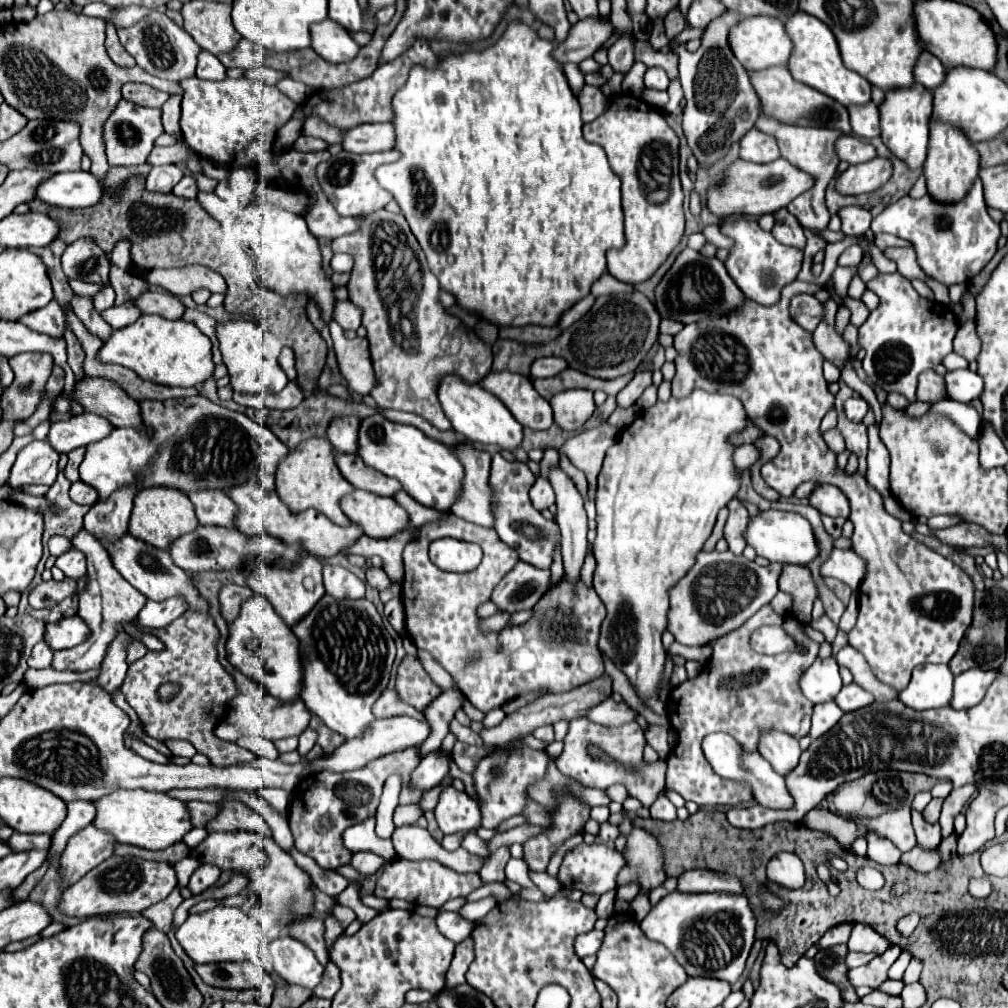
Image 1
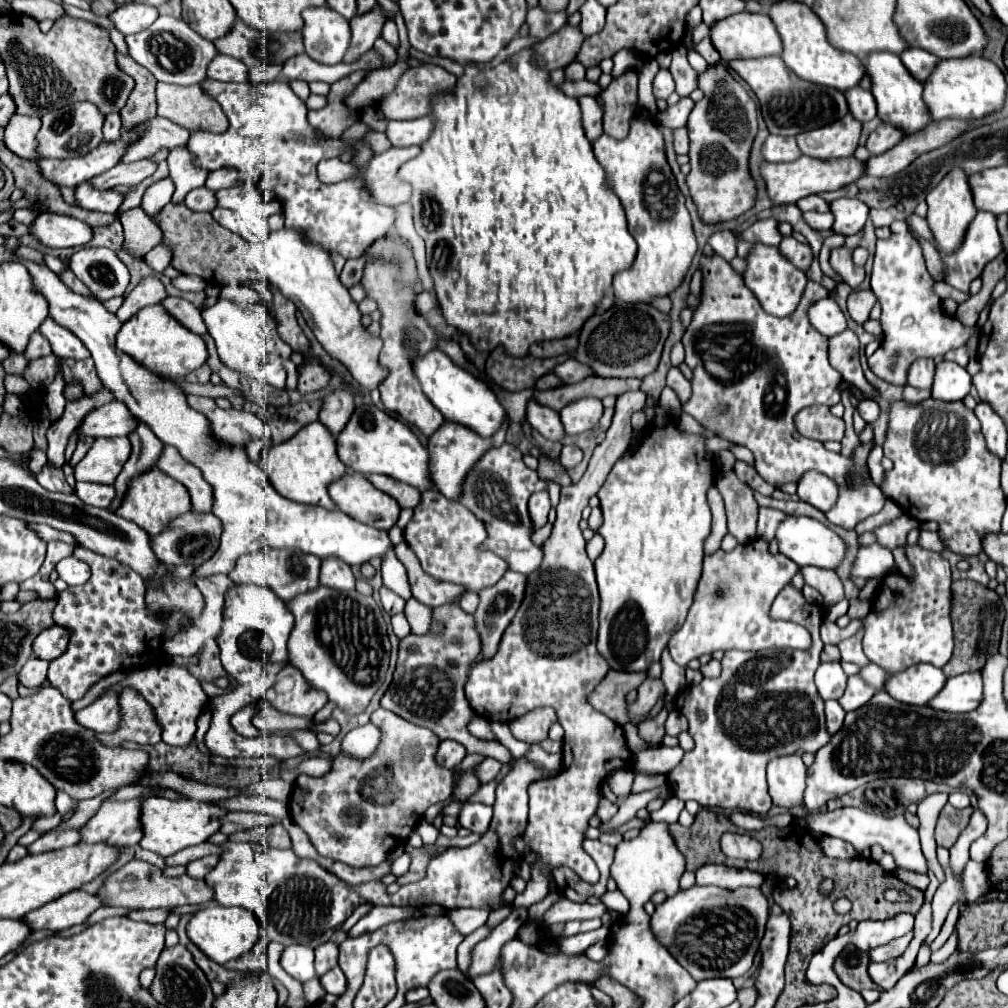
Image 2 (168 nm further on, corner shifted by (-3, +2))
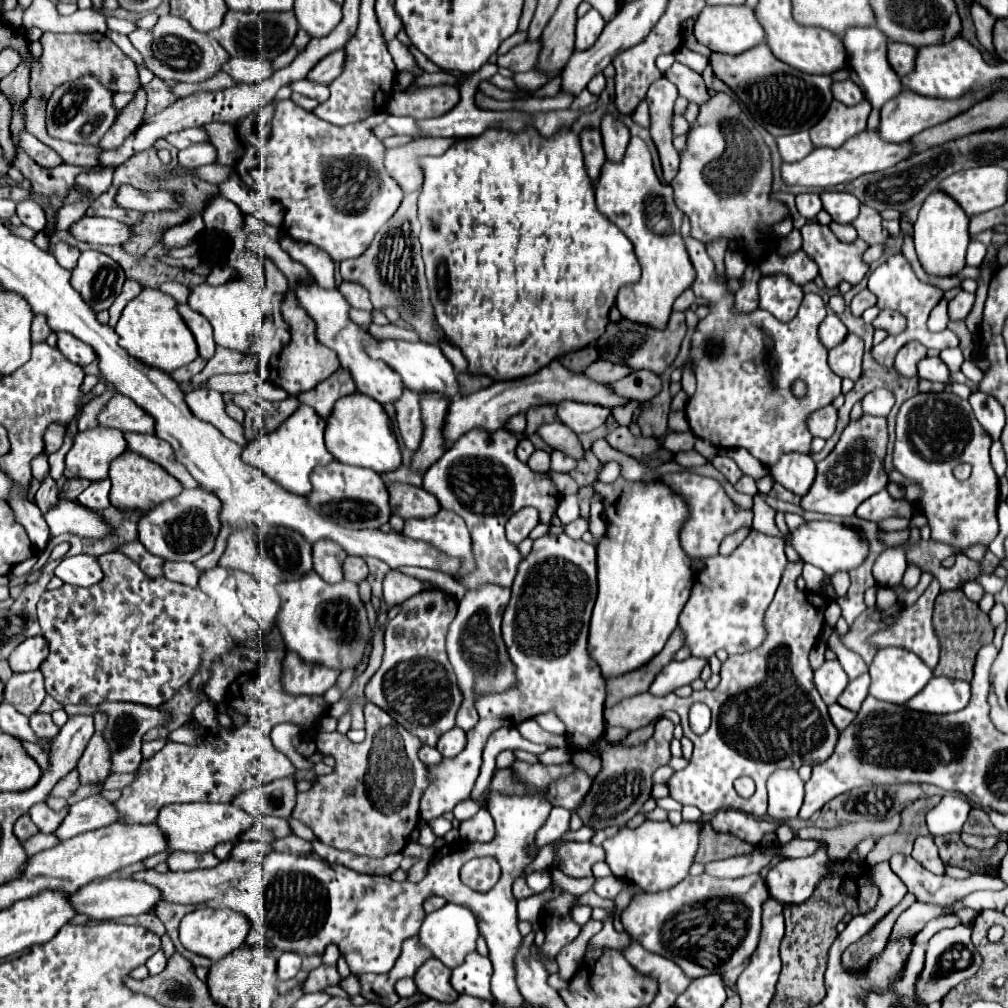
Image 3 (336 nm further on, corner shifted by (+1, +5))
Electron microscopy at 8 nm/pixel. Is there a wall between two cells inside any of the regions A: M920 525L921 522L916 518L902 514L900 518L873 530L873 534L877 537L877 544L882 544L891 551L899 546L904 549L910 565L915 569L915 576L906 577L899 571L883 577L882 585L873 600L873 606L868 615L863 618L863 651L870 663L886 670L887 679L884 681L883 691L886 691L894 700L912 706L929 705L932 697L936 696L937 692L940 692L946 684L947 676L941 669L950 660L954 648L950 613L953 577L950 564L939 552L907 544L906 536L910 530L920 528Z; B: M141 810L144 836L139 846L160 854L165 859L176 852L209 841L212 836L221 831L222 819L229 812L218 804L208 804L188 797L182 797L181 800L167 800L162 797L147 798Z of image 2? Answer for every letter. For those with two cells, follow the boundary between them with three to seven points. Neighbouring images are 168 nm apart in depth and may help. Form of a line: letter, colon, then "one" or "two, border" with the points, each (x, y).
A: two, border (940, 669), (931, 663), (921, 662), (887, 674)
B: one

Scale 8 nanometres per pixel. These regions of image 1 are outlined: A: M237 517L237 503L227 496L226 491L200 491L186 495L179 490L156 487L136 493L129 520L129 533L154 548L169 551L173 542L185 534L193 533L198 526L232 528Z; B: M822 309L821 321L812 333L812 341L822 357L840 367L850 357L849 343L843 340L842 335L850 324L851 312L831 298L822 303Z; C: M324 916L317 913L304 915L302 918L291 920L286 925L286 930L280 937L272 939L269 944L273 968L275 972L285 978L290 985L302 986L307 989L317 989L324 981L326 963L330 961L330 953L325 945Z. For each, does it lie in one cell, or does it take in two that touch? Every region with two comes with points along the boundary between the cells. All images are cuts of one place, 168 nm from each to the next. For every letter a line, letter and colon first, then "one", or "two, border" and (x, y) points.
A: two, border (188, 495), (196, 520), (200, 525)
B: two, border (840, 305), (836, 309), (833, 325), (835, 331), (841, 335)
C: two, border (284, 933), (302, 941), (320, 961), (325, 963)

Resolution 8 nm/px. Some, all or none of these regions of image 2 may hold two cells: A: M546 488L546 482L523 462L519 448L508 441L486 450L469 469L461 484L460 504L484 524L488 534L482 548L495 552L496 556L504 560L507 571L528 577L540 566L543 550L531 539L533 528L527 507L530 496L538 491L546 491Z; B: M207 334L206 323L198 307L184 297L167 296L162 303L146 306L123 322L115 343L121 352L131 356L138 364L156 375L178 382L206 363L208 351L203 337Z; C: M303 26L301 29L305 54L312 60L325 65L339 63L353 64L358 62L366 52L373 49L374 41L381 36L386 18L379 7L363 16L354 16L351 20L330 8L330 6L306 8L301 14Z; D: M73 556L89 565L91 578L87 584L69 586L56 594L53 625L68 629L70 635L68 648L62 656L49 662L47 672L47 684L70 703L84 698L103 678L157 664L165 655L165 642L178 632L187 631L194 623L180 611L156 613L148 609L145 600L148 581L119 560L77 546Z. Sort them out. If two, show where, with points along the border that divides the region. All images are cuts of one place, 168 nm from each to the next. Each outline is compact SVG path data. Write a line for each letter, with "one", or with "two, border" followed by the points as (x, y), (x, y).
A: one
B: two, border (161, 303), (170, 314), (189, 330), (202, 337)
C: two, border (349, 21), (349, 43), (343, 53), (342, 62)
D: one

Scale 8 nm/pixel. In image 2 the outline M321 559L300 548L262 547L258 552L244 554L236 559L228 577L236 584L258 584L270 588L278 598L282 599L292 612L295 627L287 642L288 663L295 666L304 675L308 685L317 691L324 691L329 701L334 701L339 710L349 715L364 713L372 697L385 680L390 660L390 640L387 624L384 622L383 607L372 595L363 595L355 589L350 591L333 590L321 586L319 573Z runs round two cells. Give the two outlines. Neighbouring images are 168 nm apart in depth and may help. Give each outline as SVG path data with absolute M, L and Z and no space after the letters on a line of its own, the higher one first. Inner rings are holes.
M262 547L258 552L244 554L236 559L228 577L236 584L258 584L270 588L285 603L304 592L318 588L321 559L300 548Z
M318 586L314 590L294 596L286 602L286 607L295 619L295 627L287 642L288 663L304 675L308 685L312 685L317 691L324 691L328 700L334 701L343 713L364 713L372 697L383 684L389 667L391 642L386 634L387 624L384 622L383 607L372 595L360 594L355 589L340 591L326 586Z

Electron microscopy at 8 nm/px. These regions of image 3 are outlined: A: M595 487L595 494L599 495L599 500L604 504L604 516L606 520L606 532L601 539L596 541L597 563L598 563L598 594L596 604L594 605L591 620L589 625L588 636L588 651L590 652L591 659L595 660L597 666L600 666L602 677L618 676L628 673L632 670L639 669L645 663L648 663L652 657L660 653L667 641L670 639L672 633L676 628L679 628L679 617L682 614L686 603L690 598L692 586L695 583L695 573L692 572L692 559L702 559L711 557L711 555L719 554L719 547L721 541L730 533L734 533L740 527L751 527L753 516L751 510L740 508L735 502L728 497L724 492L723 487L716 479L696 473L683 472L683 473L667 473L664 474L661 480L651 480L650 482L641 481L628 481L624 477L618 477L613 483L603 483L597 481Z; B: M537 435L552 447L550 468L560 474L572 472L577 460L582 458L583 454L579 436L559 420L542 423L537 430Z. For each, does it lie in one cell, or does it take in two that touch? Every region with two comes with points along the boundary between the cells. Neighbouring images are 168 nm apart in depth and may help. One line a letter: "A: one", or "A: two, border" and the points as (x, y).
A: two, border (660, 480), (687, 501), (690, 514), (679, 531), (679, 542), (681, 548), (692, 558)
B: two, border (553, 450), (557, 448), (577, 459)

